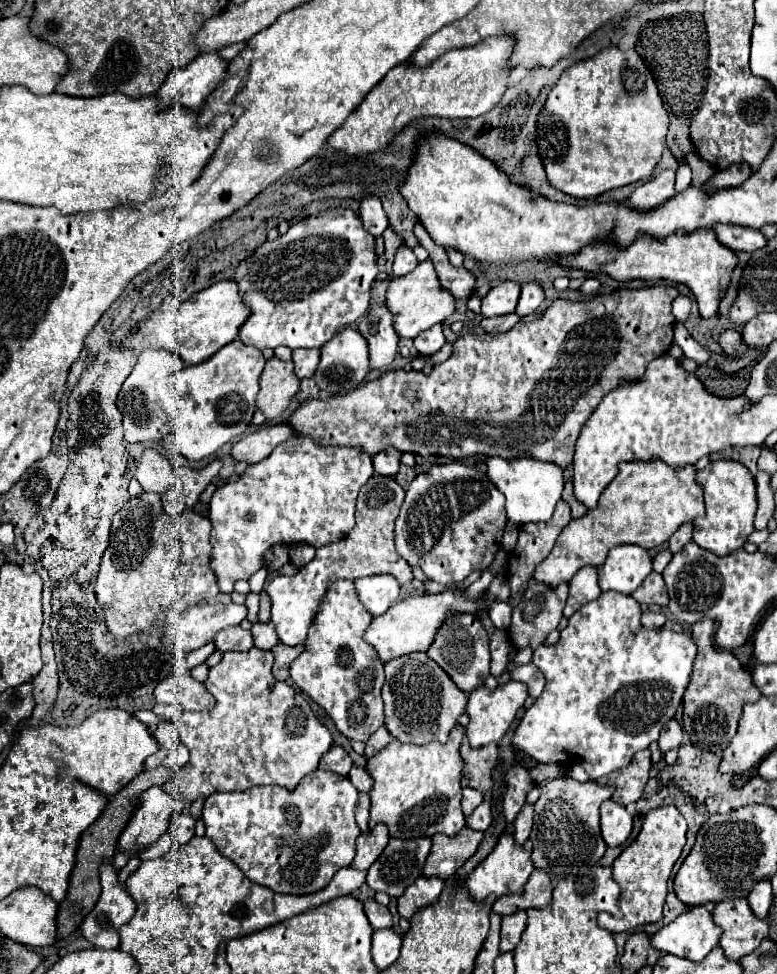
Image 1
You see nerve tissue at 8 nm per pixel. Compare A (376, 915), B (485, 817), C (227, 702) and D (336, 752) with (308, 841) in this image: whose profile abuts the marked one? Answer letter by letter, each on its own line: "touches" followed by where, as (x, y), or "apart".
A: apart
B: apart
C: touches (263, 785)
D: touches (333, 772)

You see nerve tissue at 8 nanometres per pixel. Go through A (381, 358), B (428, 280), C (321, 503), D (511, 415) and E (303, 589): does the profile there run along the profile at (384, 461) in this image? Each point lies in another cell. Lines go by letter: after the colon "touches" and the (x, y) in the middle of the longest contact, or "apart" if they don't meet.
A: apart
B: apart
C: touches (372, 465)
D: touches (386, 448)
E: touches (383, 475)

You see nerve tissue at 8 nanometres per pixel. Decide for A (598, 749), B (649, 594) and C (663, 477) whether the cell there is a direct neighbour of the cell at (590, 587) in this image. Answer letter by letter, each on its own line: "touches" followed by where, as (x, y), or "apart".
A: touches (585, 603)
B: apart
C: touches (583, 567)

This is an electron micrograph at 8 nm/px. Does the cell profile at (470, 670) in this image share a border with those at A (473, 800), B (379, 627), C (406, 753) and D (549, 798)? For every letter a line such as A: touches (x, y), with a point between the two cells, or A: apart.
A: apart
B: touches (443, 622)
C: apart
D: apart

